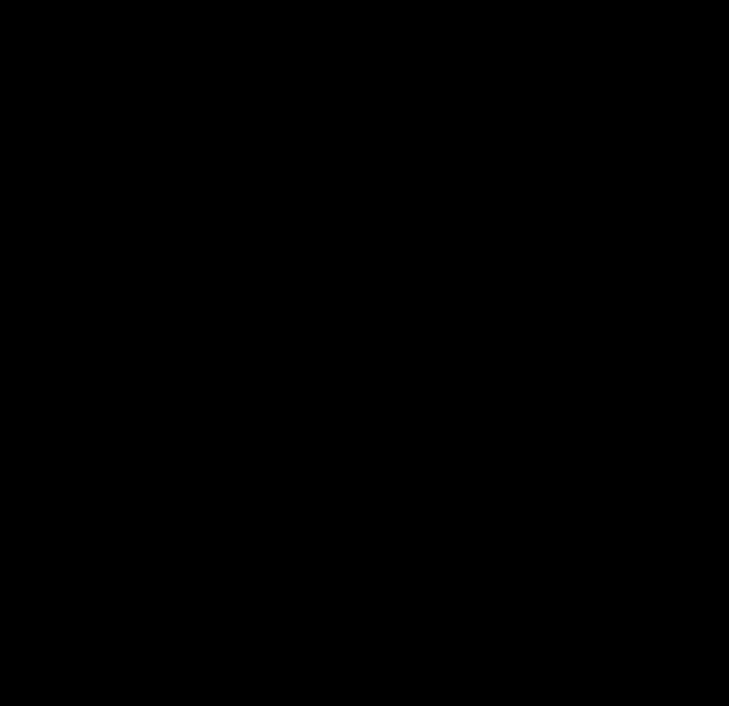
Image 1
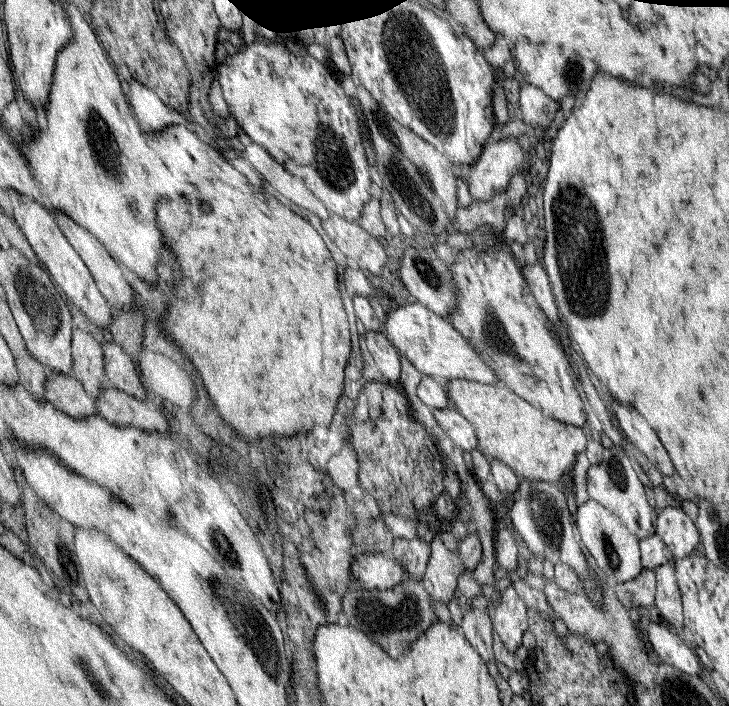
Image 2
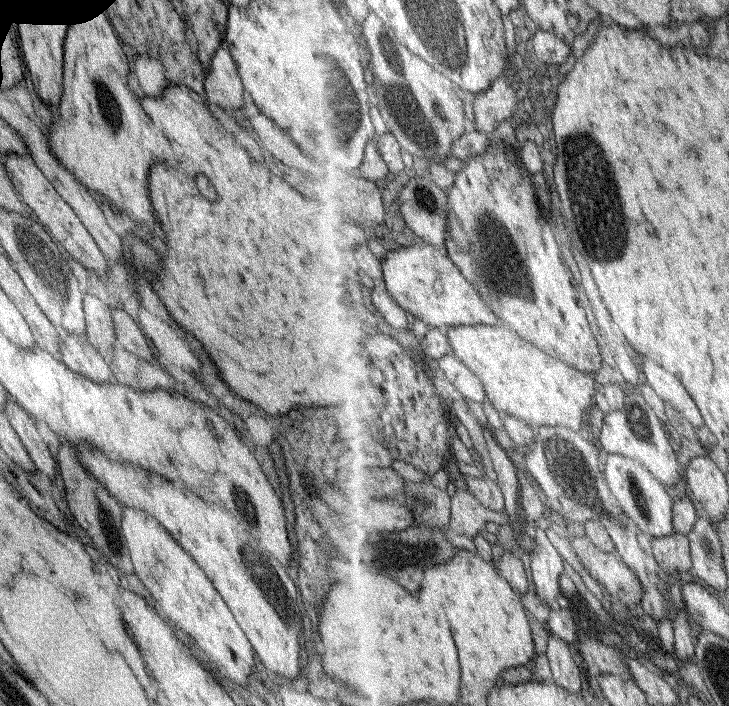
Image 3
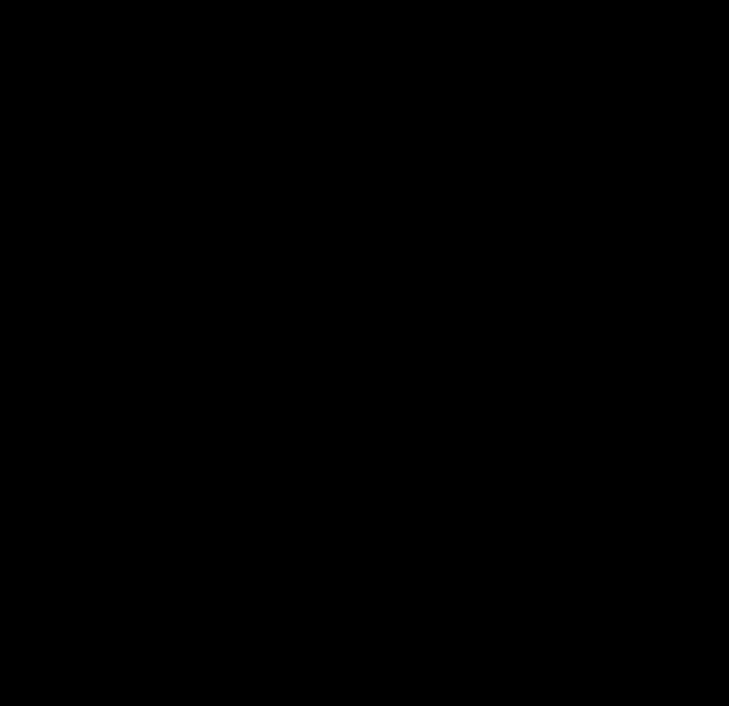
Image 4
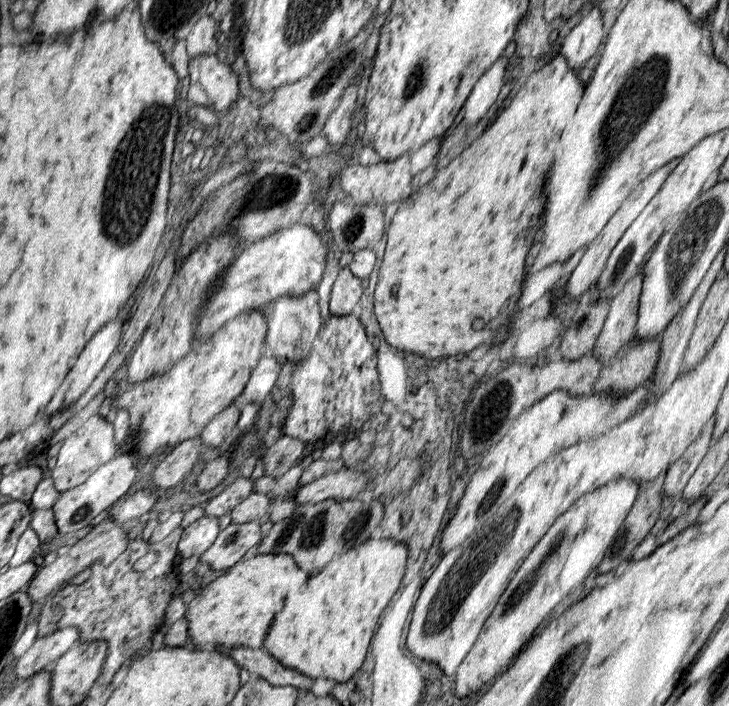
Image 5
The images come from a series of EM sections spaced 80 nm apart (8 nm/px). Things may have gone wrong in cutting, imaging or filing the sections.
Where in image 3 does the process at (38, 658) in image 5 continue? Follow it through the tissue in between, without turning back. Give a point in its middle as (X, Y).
(654, 688)

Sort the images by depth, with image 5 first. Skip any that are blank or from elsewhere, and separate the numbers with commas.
5, 2, 3

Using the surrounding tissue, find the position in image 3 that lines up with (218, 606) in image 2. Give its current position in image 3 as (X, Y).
(237, 564)

